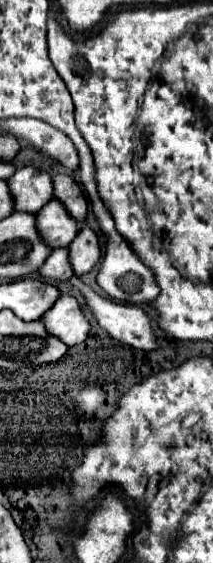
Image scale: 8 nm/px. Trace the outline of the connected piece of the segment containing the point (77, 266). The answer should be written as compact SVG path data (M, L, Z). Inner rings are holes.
M84 227L82 233L78 233L78 237L70 243L70 261L74 265L74 273L82 275L92 271L100 257L102 257L100 237L90 227Z

